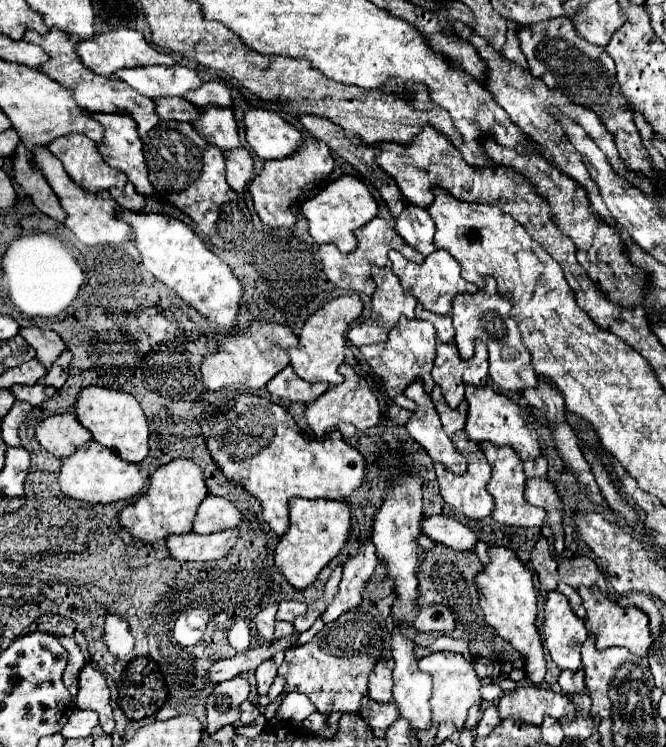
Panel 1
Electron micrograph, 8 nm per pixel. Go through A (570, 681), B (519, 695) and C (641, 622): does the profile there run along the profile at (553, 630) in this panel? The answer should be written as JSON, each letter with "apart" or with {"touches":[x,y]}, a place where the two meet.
{"A":{"touches":[571,669]},"B":"apart","C":{"touches":[586,625]}}

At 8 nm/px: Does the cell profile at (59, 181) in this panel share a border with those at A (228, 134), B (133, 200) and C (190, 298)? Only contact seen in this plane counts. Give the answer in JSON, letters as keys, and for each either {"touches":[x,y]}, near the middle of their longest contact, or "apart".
{"A":"apart","B":{"touches":[113,198]},"C":{"touches":[126,222]}}

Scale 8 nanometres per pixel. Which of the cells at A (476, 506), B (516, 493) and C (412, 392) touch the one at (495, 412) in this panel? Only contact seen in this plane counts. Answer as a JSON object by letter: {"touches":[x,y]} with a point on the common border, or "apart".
{"A":{"touches":[470,439]},"B":{"touches":[504,444]},"C":"apart"}

